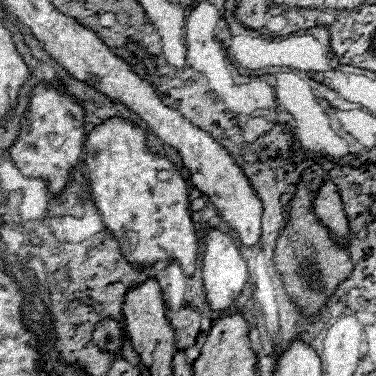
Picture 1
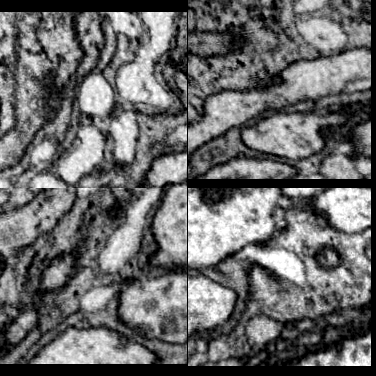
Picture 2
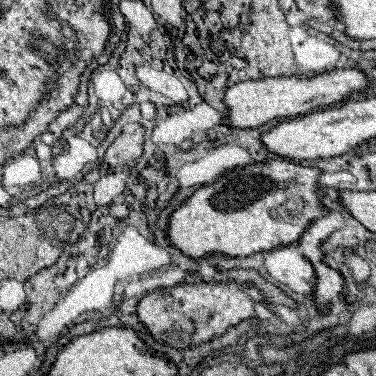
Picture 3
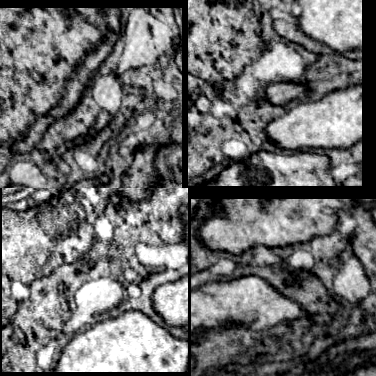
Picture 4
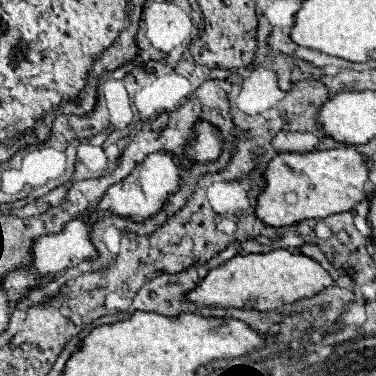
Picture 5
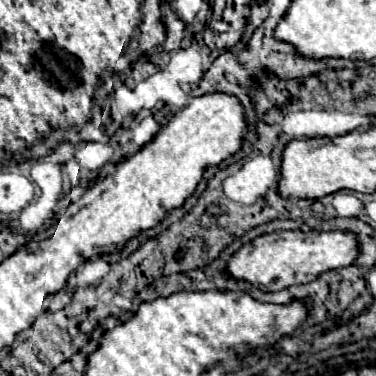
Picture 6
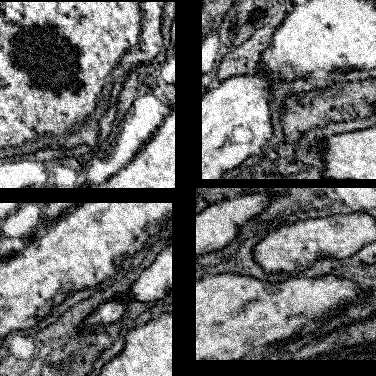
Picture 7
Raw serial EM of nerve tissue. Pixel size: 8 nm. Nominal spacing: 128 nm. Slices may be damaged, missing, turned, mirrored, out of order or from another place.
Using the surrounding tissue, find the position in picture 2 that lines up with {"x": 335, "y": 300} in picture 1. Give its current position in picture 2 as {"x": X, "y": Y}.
{"x": 292, "y": 30}

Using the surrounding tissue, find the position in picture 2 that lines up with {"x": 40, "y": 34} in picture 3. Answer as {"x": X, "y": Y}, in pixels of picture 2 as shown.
{"x": 38, "y": 46}

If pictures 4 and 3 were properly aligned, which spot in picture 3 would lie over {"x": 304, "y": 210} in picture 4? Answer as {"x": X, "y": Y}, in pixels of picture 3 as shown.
{"x": 302, "y": 200}

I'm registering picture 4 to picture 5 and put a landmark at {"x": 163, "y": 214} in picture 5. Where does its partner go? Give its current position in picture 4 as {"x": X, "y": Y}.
{"x": 164, "y": 209}

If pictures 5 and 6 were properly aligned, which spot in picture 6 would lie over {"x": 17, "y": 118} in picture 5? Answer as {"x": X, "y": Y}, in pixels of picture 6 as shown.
{"x": 14, "y": 129}

